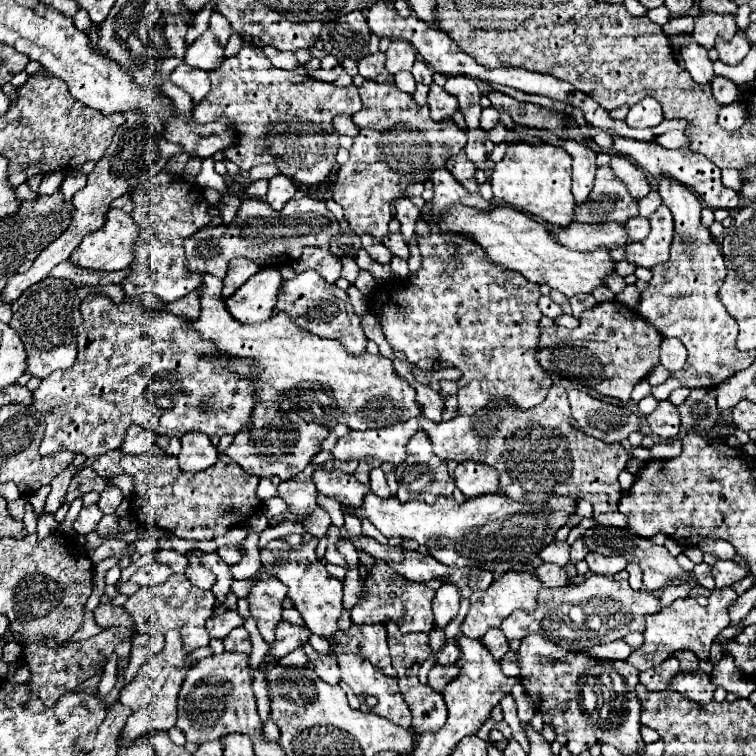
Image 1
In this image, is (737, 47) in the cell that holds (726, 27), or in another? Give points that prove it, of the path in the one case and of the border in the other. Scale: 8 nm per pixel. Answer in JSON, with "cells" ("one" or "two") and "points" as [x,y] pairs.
{"cells":"two","points":[[715,47],[715,39],[721,38],[724,40],[731,40],[737,33],[739,33]]}

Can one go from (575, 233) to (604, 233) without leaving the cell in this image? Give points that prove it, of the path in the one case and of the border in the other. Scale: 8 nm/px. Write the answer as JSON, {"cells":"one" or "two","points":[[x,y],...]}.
{"cells":"one","points":[[589,238]]}

